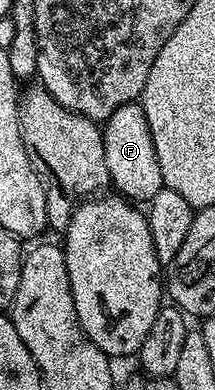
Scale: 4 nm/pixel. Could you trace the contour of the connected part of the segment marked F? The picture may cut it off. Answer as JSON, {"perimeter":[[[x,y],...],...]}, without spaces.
{"perimeter":[[[132,103],[117,107],[107,121],[102,122],[103,142],[105,143],[105,167],[111,176],[110,184],[116,185],[118,192],[132,203],[149,203],[157,191],[165,188],[161,179],[161,166],[157,163],[157,151],[153,147],[153,135],[149,131],[149,123],[145,119],[142,104]]]}

